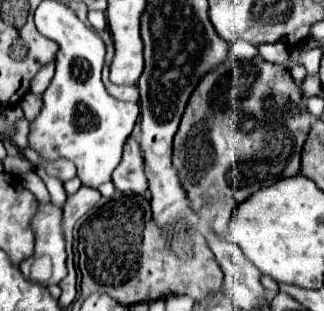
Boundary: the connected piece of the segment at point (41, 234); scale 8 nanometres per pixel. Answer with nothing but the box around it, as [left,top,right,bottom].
[20,203,66,285]

